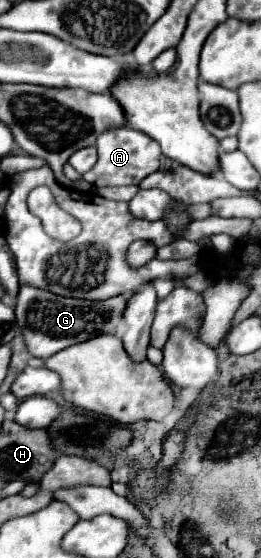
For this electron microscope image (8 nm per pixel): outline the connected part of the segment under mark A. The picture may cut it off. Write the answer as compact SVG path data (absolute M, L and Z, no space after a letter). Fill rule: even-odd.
M114 128L98 136L98 162L82 178L92 186L122 186L122 184L140 184L142 178L160 168L160 146L150 136L136 132L132 128Z

